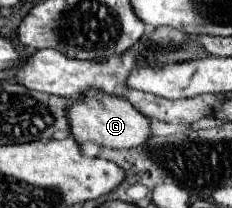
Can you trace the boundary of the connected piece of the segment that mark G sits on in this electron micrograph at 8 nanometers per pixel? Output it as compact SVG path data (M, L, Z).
M86 92L84 102L74 104L74 108L70 108L70 124L72 136L76 136L78 142L94 142L98 146L114 150L136 148L152 138L150 120L146 116L136 112L126 100L102 92Z

